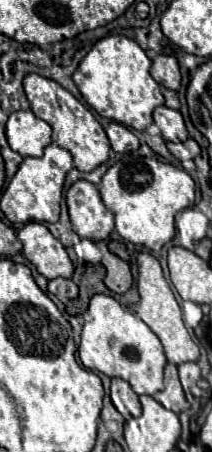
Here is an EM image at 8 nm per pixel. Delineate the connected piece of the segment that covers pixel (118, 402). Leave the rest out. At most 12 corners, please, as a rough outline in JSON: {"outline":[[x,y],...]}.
{"outline":[[112,378],[110,398],[125,418],[139,417],[139,396],[129,382]]}

